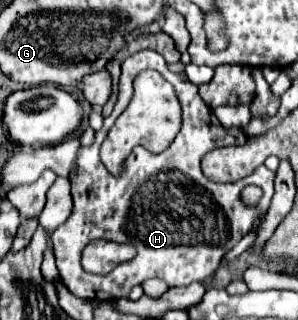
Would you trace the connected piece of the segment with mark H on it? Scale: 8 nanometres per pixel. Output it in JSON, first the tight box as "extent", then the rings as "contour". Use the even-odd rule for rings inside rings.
{"extent":[51,50,275,302],"contour":[[[145,50],[145,52],[137,52],[133,56],[129,56],[123,62],[123,74],[121,74],[121,84],[119,84],[119,100],[111,112],[109,118],[105,118],[103,128],[97,132],[97,138],[93,142],[93,146],[89,148],[81,148],[79,156],[77,156],[77,170],[73,172],[75,176],[71,178],[71,196],[73,196],[73,212],[71,216],[51,234],[51,244],[53,244],[53,252],[55,252],[55,260],[57,260],[57,268],[61,274],[61,282],[69,288],[71,294],[83,298],[83,300],[95,300],[95,302],[105,302],[105,300],[117,300],[121,296],[125,296],[135,284],[143,284],[143,280],[149,278],[161,278],[167,280],[167,284],[191,284],[191,282],[203,282],[209,276],[213,276],[223,260],[223,256],[253,228],[253,222],[265,214],[269,210],[271,198],[273,198],[273,180],[275,180],[275,172],[267,170],[265,166],[259,166],[255,170],[255,174],[241,178],[237,182],[231,184],[219,184],[219,182],[211,182],[203,176],[201,172],[201,158],[203,154],[207,154],[209,150],[213,150],[218,146],[243,145],[247,141],[247,136],[241,128],[229,128],[225,130],[213,116],[211,108],[207,104],[203,104],[203,100],[199,100],[199,92],[197,86],[191,82],[181,80],[177,74],[173,74],[167,68],[167,62],[163,60],[163,56],[159,56],[157,52]],[[143,68],[153,68],[157,70],[163,78],[167,78],[167,82],[175,88],[175,94],[179,98],[181,104],[181,130],[179,136],[173,140],[173,144],[163,152],[163,154],[149,154],[145,150],[135,150],[131,154],[131,158],[127,160],[127,170],[123,172],[123,176],[113,176],[107,168],[103,168],[103,162],[99,158],[99,148],[107,136],[107,132],[111,130],[111,126],[115,124],[115,120],[119,118],[119,114],[127,108],[127,104],[131,102],[133,96],[133,80],[135,76],[143,70]],[[249,184],[257,184],[263,188],[263,198],[257,206],[245,206],[241,202],[239,192],[249,186]],[[95,238],[105,238],[111,242],[129,242],[131,246],[135,246],[137,256],[129,262],[119,264],[109,276],[99,276],[99,274],[89,274],[83,270],[81,266],[81,252],[83,248],[95,240]]]}

